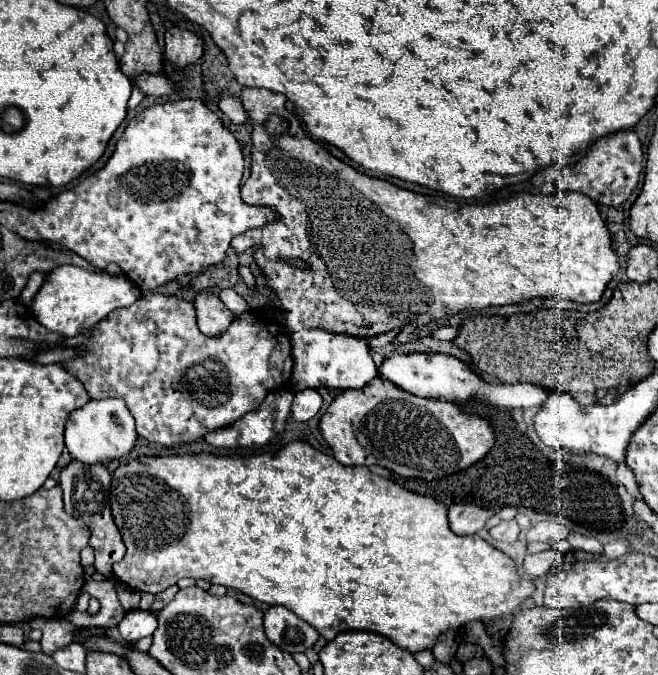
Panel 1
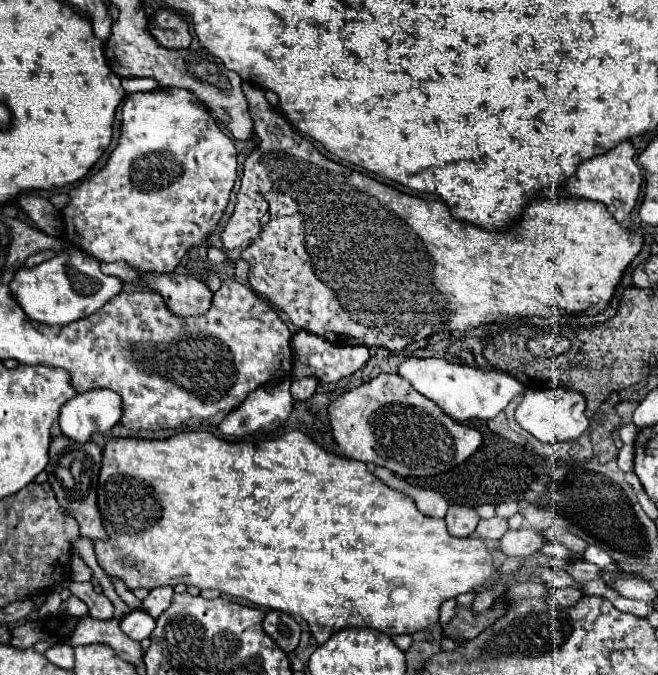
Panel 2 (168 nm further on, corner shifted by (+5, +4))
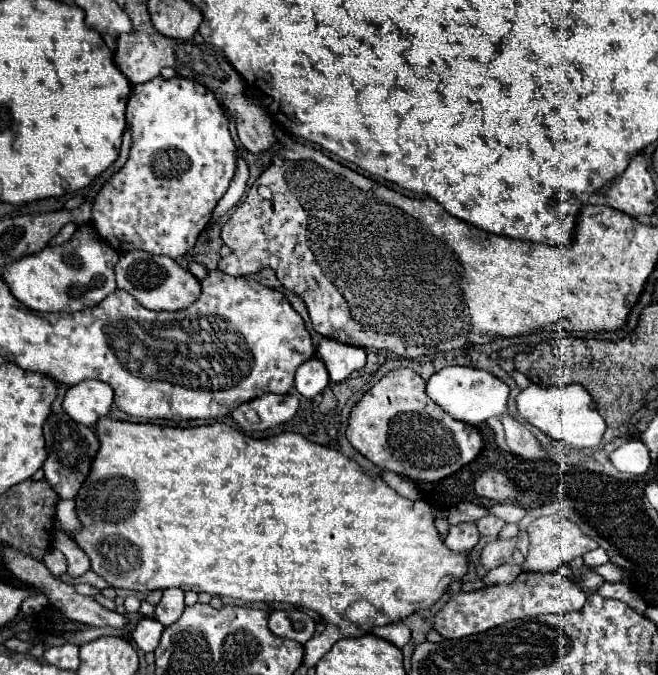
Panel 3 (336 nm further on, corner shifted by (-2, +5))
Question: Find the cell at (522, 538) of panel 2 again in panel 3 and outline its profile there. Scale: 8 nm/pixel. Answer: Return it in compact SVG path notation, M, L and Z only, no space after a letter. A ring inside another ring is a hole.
M515 537L513 539L503 539L503 541L499 541L499 539L491 541L481 551L481 565L489 571L489 569L495 569L495 567L507 563L507 559L511 557L511 553L515 549L515 543L517 543Z

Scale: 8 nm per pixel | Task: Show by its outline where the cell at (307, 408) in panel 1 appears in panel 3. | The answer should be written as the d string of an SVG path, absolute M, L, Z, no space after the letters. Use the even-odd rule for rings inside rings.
M311 357L311 359L307 359L305 363L299 365L299 369L295 373L295 389L303 397L313 399L327 385L329 385L329 375L327 375L325 363L319 357Z

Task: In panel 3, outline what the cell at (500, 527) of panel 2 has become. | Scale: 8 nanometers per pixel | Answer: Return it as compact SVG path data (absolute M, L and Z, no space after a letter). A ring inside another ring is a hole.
M485 515L481 517L479 521L475 521L477 529L479 529L479 535L491 535L491 537L497 537L497 533L501 531L501 527L505 525L505 521L493 517L493 515Z

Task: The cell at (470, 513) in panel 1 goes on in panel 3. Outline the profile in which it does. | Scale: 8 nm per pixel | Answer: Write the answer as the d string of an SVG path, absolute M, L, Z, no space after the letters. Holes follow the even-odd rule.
M473 523L453 525L449 529L449 535L445 537L445 545L453 553L469 553L477 545L477 541L479 541L479 533Z

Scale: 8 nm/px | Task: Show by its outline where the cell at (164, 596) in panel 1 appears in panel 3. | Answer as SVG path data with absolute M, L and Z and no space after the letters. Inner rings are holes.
M165 589L161 603L155 607L155 619L165 627L173 625L183 615L183 609L185 603L183 603L181 589Z

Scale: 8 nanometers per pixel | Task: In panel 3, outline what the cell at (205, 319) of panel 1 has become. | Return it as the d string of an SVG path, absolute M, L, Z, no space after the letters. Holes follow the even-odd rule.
M141 249L123 253L115 265L115 275L117 287L131 293L145 309L151 311L179 311L199 297L199 281L177 261L165 255L151 255Z

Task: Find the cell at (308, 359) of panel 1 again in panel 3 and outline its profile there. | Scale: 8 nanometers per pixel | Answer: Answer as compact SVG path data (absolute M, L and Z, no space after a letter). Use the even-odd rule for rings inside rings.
M323 339L315 355L325 361L329 377L335 383L347 379L353 371L359 371L367 361L365 349L339 343L335 339Z

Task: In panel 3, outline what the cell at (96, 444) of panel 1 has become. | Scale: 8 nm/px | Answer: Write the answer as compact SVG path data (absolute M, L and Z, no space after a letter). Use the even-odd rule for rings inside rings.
M87 379L81 381L65 393L63 409L73 417L73 421L93 427L95 421L103 415L109 415L113 403L113 389L103 381Z

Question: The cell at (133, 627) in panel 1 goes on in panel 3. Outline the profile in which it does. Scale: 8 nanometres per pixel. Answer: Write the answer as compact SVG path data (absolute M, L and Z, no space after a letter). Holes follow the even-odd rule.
M143 617L131 637L133 637L133 641L137 643L137 647L139 647L143 653L149 653L149 651L155 651L155 647L159 645L159 639L161 639L163 629L165 629L165 627L163 627L157 619Z

